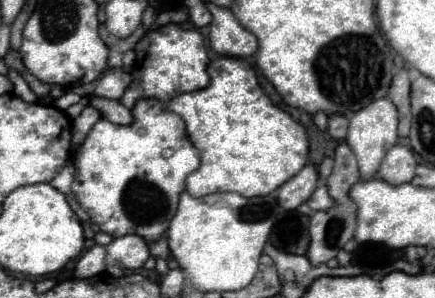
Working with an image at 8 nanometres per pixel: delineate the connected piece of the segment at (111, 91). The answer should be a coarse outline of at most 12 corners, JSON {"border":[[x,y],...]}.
{"border":[[110,69],[92,95],[118,101],[130,83],[130,73]]}

